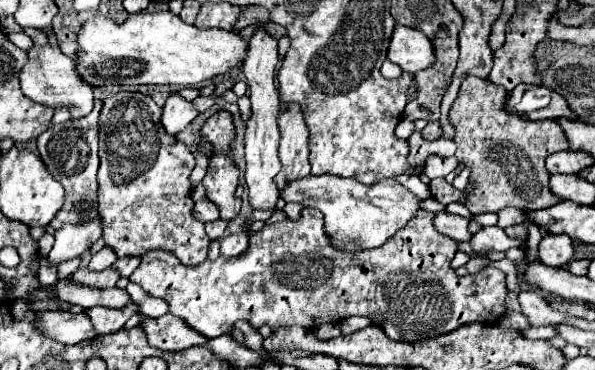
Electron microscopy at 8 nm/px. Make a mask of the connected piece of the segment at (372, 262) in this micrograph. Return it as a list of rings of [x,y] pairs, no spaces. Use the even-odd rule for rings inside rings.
[[[305,208],[297,222],[287,220],[267,224],[263,230],[251,232],[245,254],[229,260],[219,256],[215,262],[205,260],[199,266],[185,266],[173,254],[153,250],[141,258],[139,268],[129,276],[129,280],[139,284],[147,294],[169,302],[171,314],[183,318],[191,328],[207,338],[227,334],[237,320],[247,320],[253,328],[267,324],[273,330],[279,330],[281,326],[305,326],[307,330],[315,330],[319,324],[339,322],[347,316],[369,316],[391,340],[415,342],[451,332],[469,322],[495,324],[505,314],[505,274],[489,266],[477,274],[457,276],[449,266],[455,252],[457,244],[435,230],[433,214],[427,210],[419,210],[417,218],[411,218],[409,226],[397,230],[385,246],[347,252],[337,250],[329,242],[321,224],[321,212]]]

